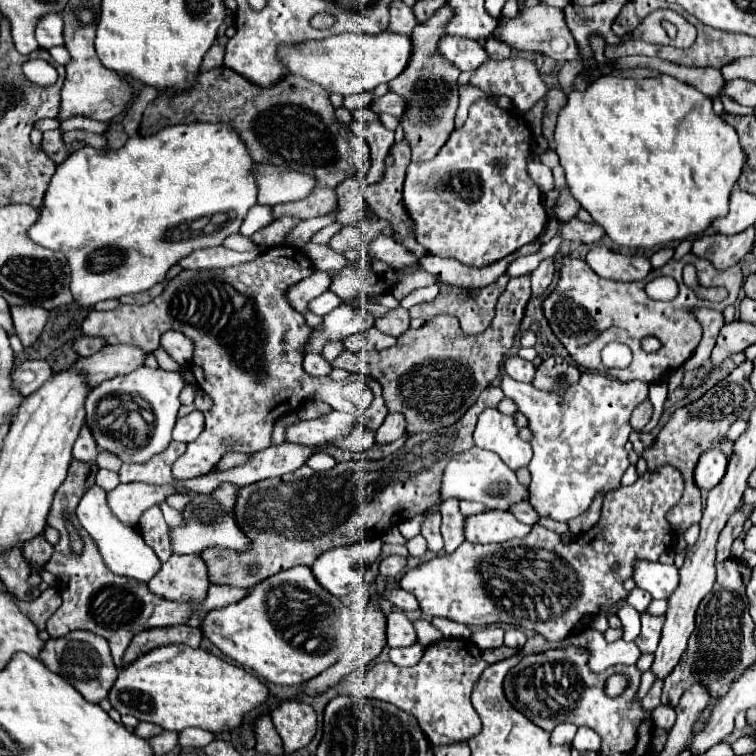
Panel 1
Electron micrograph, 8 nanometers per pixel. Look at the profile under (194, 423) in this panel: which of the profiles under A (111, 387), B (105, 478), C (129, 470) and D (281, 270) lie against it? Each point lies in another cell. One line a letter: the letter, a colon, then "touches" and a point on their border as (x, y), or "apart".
A: touches (172, 429)
B: apart
C: touches (180, 441)
D: touches (201, 430)

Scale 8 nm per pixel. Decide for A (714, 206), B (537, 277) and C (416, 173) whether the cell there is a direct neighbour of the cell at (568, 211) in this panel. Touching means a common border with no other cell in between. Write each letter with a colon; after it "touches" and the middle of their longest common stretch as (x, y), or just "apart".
A: touches (573, 196)
B: apart
C: touches (546, 213)

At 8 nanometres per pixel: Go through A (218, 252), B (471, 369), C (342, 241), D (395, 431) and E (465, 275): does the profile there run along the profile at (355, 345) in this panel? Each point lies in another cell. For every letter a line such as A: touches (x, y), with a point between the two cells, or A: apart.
A: apart
B: touches (371, 350)
C: apart
D: apart
E: apart

